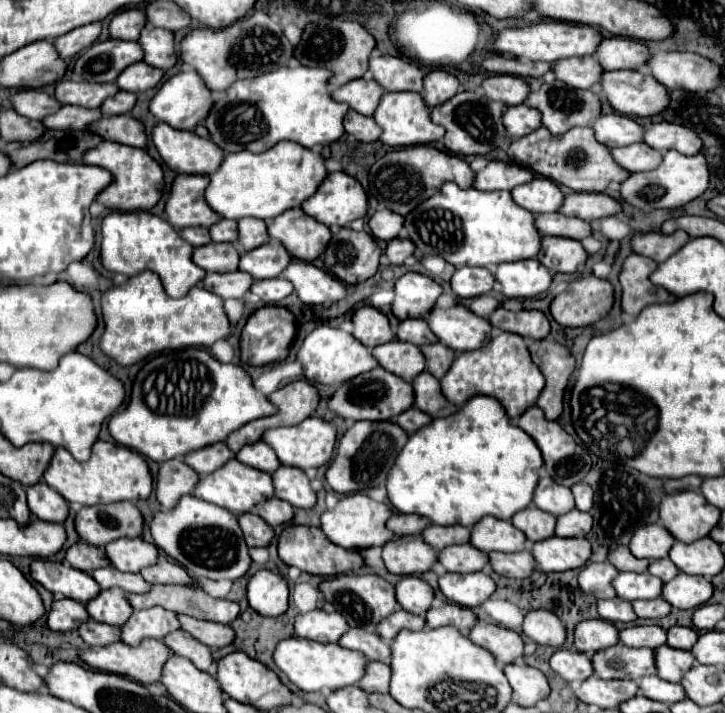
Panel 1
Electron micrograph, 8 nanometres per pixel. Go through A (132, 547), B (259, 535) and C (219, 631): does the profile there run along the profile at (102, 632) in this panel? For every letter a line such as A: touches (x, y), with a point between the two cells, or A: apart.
A: apart
B: apart
C: apart

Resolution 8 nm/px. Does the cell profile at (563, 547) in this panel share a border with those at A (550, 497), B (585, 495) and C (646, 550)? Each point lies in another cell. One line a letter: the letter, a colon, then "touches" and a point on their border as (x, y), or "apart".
A: apart
B: apart
C: apart

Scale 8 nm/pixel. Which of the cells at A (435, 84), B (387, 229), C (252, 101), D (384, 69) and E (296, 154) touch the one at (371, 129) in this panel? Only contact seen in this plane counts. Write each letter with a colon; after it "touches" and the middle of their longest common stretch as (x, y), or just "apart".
A: apart
B: apart
C: touches (342, 122)
D: apart
E: apart

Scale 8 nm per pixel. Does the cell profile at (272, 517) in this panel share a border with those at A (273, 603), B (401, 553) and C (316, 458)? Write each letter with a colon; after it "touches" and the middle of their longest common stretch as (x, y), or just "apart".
A: apart
B: apart
C: apart

